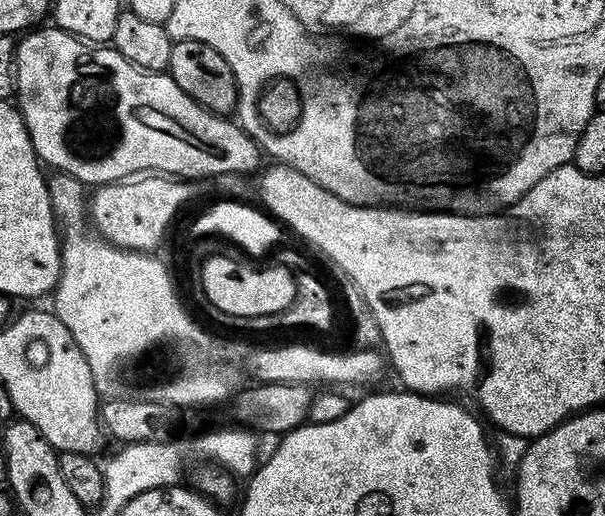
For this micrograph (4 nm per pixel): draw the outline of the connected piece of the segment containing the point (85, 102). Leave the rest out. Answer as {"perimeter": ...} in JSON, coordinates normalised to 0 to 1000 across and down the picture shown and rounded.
{"perimeter":[[[76,50],[69,62],[56,56],[28,78],[26,184],[36,190],[33,213],[56,295],[78,326],[126,343],[139,359],[208,351],[230,335],[314,343],[307,339],[428,329],[430,287],[420,267],[385,229],[359,223],[304,180],[278,141],[240,138],[212,120],[187,89],[145,83],[93,50]]]}

